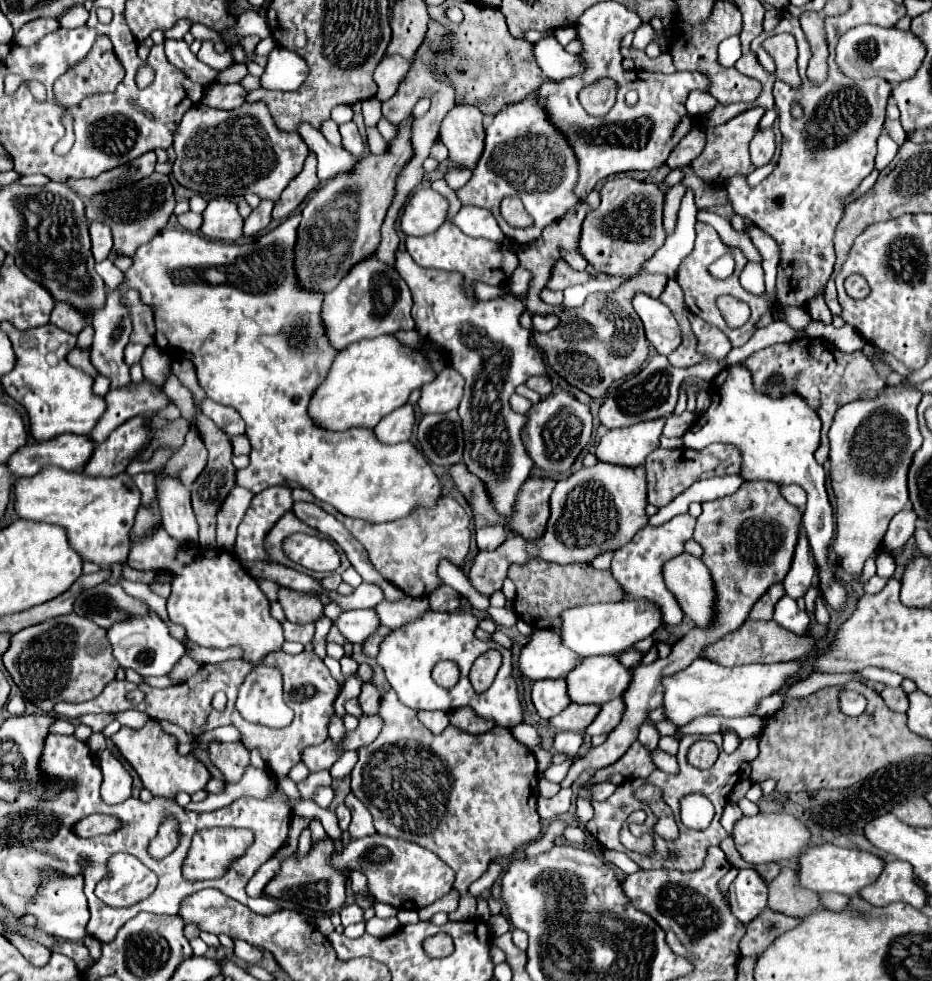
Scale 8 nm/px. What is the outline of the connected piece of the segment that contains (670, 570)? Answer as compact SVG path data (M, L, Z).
M680 554L676 558L672 558L670 562L666 562L664 566L664 578L666 578L666 586L670 592L674 592L680 608L684 610L684 614L694 620L694 624L698 628L710 628L710 624L714 624L714 610L716 610L716 592L714 592L714 580L710 578L710 570L706 568L706 564L690 554Z

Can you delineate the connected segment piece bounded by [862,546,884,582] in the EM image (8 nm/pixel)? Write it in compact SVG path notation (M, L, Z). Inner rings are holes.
M880 546L880 548L866 560L866 566L864 566L864 570L862 570L862 580L864 580L864 582L866 582L870 576L876 574L876 556L878 556L882 550L884 550L884 546Z

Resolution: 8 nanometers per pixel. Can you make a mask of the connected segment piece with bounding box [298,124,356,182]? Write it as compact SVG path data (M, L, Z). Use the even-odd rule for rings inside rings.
M298 124L298 134L304 138L308 148L318 158L318 180L326 182L338 172L348 172L356 164L356 158L342 148L332 146L318 128L310 128L308 124Z

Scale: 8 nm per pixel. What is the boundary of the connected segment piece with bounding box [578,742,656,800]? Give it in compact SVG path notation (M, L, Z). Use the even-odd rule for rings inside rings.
M634 742L630 750L626 750L626 754L614 762L612 766L608 768L602 768L598 770L586 784L582 784L580 792L578 792L578 798L586 798L588 800L588 786L596 786L596 784L602 784L606 782L612 774L622 774L624 778L646 778L652 770L654 770L654 762L650 760L648 756L648 750L640 744L640 742Z

